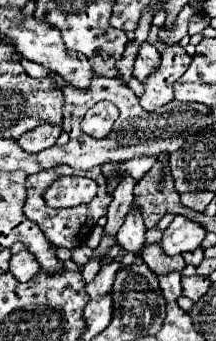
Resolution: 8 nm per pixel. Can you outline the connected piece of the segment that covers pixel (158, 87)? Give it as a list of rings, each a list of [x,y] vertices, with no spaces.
[[[180,43],[166,45],[162,51],[162,61],[156,71],[152,71],[144,81],[144,95],[140,97],[140,105],[146,111],[154,111],[168,101],[174,99],[172,85],[176,79],[184,75],[192,57],[184,51]]]

